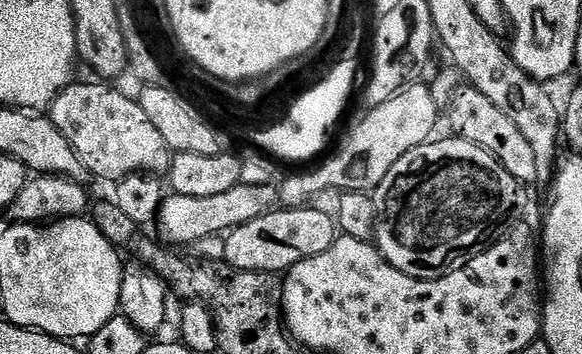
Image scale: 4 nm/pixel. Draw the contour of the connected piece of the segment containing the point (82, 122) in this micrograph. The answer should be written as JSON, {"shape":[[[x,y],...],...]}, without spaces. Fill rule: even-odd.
{"shape":[[[98,80],[78,81],[71,81],[70,85],[58,93],[48,108],[48,117],[52,124],[56,124],[56,128],[60,128],[64,140],[72,144],[87,175],[107,178],[110,184],[118,183],[129,174],[165,175],[170,168],[171,148],[164,136],[160,136],[159,130],[152,125],[152,120],[148,120],[137,97],[129,98],[128,95],[113,90],[110,87],[113,85]]]}

